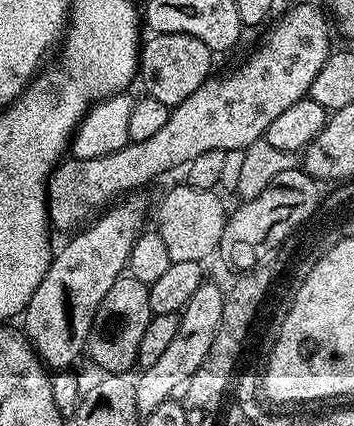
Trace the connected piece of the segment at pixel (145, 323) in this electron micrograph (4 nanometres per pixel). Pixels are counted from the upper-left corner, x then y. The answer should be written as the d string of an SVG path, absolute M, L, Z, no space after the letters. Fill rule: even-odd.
M129 276L119 278L109 292L105 292L105 300L95 313L91 325L91 335L87 337L86 353L96 367L108 374L125 374L139 361L141 336L145 336L145 328L149 328L149 320L153 317L149 308L149 292L141 280L133 280Z

